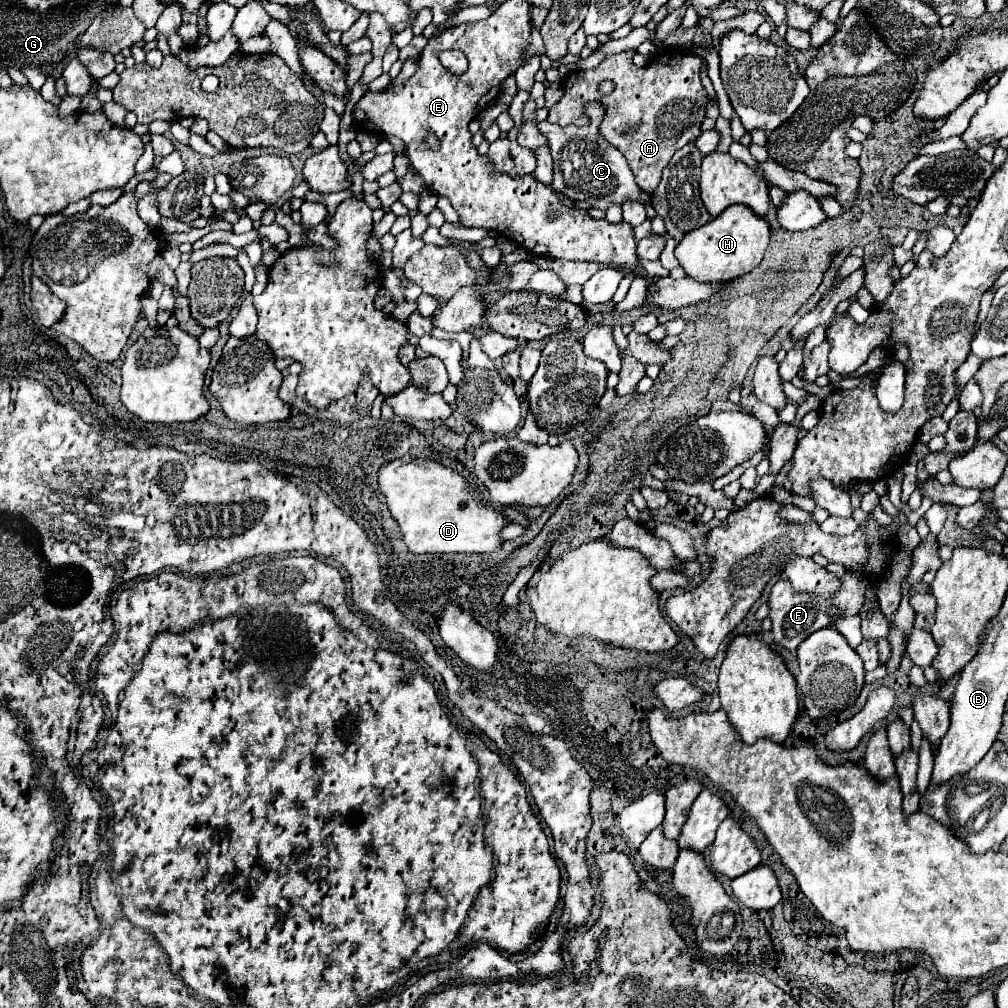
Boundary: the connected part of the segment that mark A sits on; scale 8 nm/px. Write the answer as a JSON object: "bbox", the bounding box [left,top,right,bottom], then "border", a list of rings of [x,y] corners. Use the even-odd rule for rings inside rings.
{"bbox":[547,47,707,193],"border":[[[677,47],[665,49],[659,59],[645,67],[633,63],[633,51],[611,55],[597,69],[573,71],[563,81],[565,93],[561,101],[549,109],[547,121],[557,125],[589,125],[589,119],[581,113],[581,105],[587,101],[605,103],[607,113],[605,127],[599,127],[601,137],[625,155],[637,185],[647,193],[653,193],[661,181],[663,167],[671,161],[673,153],[701,135],[707,101],[707,91],[699,77],[701,65],[703,61],[699,57]],[[607,79],[615,83],[615,89],[609,95],[601,95],[599,85]]]}

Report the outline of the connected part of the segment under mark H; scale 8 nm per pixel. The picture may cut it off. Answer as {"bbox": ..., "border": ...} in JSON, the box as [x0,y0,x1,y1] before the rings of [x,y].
{"bbox":[675,205,769,283],"border":[[[731,205],[707,225],[689,231],[675,249],[679,265],[689,277],[705,283],[725,283],[753,271],[769,245],[769,223],[745,205]]]}

